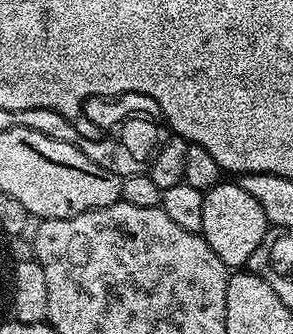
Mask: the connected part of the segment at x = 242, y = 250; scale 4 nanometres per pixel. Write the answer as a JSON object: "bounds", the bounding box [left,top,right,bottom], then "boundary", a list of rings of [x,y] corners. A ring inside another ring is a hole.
{"bounds":[200,182,268,270],"boundary":[[[219,182],[204,194],[204,226],[200,235],[212,246],[216,258],[224,262],[227,269],[238,270],[246,265],[256,246],[266,237],[268,221],[260,202],[244,191],[236,182]]]}

